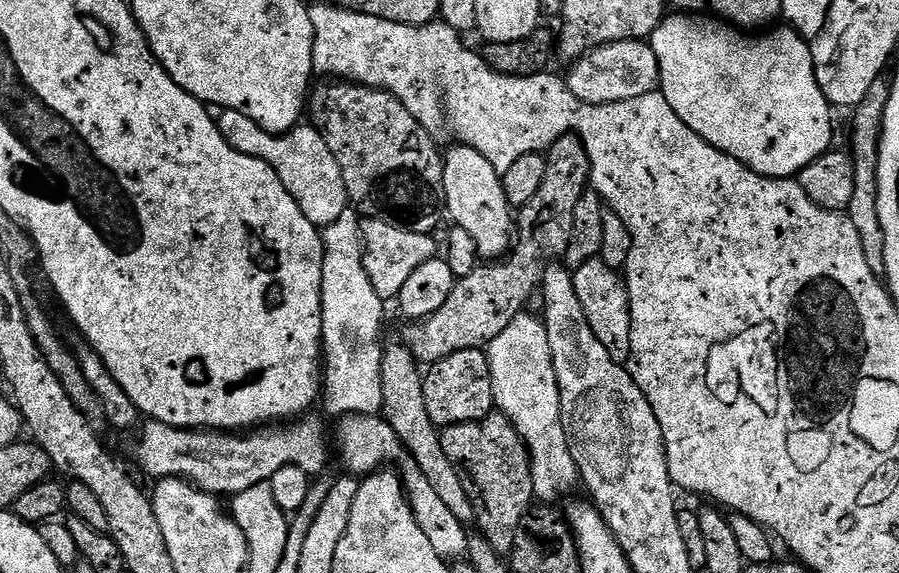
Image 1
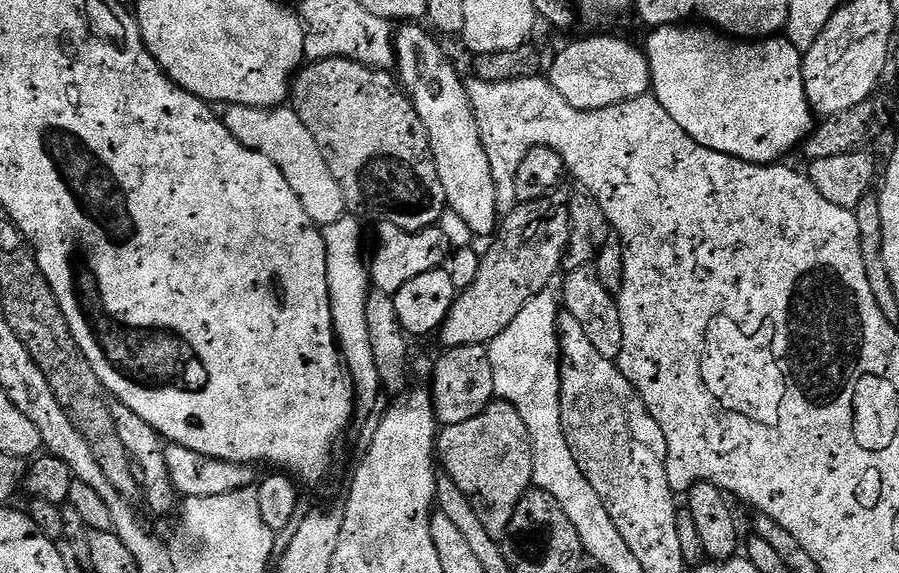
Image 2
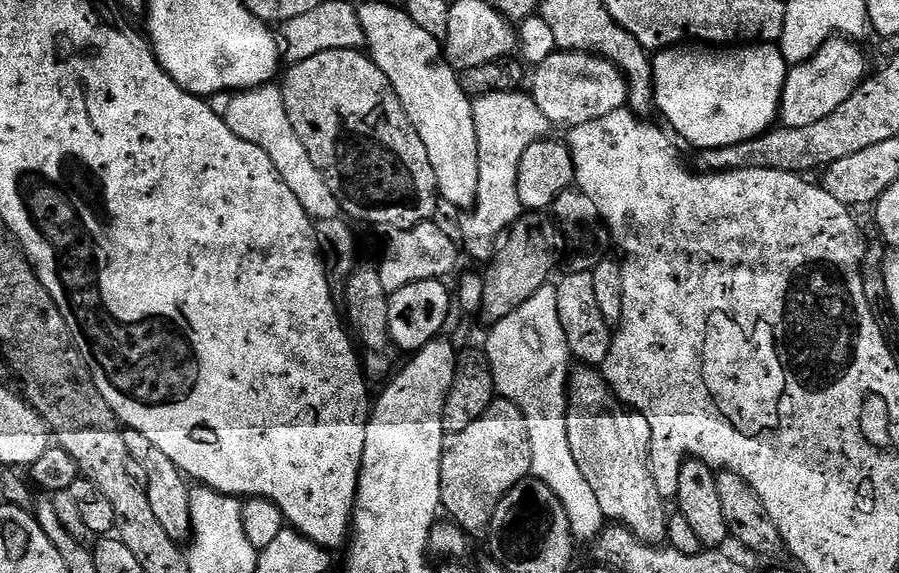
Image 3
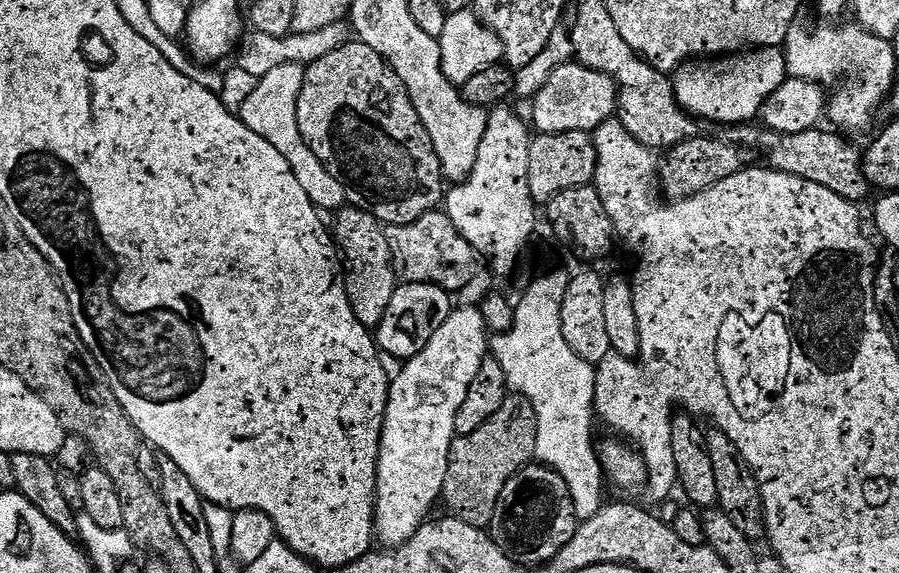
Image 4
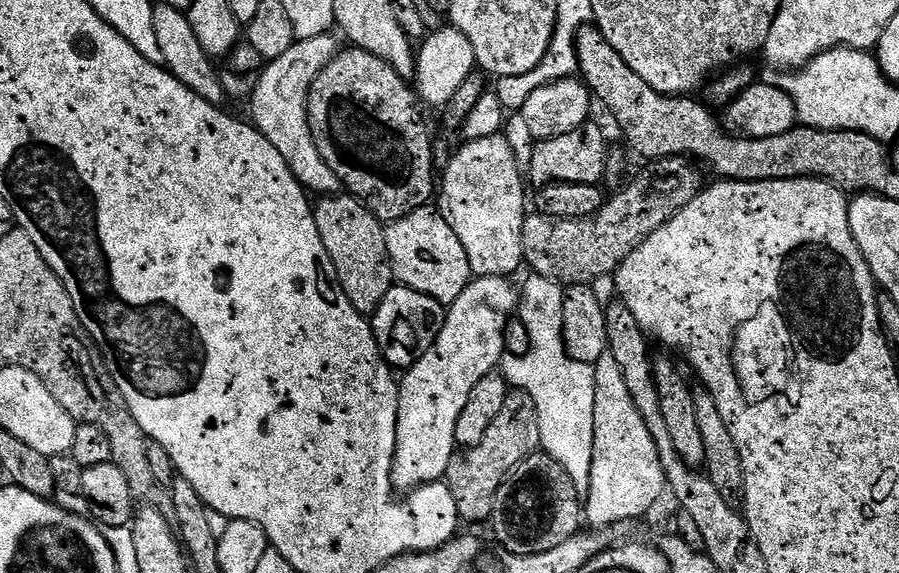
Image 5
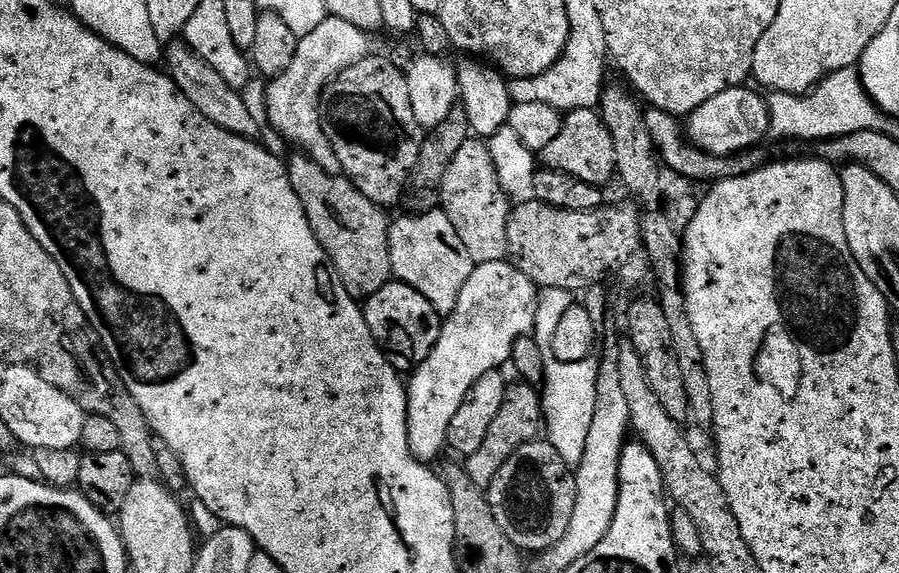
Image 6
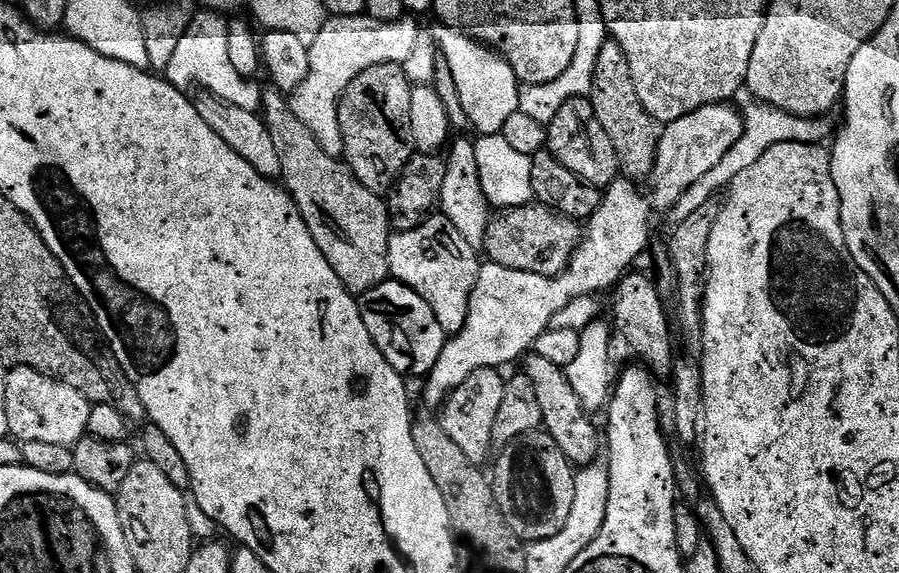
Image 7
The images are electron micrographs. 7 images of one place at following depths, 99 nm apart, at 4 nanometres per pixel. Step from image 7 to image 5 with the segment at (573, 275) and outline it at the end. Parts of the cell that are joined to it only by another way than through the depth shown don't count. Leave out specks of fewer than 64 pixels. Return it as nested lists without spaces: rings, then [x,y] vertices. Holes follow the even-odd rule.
[[[475,277],[472,283],[466,286],[466,290],[462,290],[462,294],[458,294],[458,298],[447,309],[444,325],[434,342],[434,346],[430,346],[430,350],[426,350],[426,354],[422,354],[422,358],[418,358],[418,362],[403,373],[404,380],[402,376],[398,384],[400,397],[398,398],[398,422],[396,423],[396,461],[392,463],[393,489],[413,488],[413,490],[419,490],[426,484],[435,484],[447,477],[450,458],[458,451],[458,445],[454,438],[454,426],[458,426],[458,414],[462,414],[462,409],[466,406],[466,398],[470,398],[470,390],[474,390],[474,386],[478,386],[478,382],[482,382],[482,378],[486,378],[486,374],[497,371],[498,365],[506,356],[504,350],[504,331],[518,308],[518,292],[517,289],[512,289],[512,282],[511,279],[505,277]]]

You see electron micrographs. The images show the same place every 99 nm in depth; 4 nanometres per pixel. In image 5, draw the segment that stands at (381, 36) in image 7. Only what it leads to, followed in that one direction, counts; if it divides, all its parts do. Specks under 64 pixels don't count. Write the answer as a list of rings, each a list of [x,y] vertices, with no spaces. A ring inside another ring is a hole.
[[[329,34],[296,40],[281,57],[271,61],[259,73],[260,81],[252,92],[251,123],[266,137],[270,146],[282,154],[282,158],[290,161],[297,180],[305,189],[320,192],[316,194],[332,194],[338,188],[336,176],[330,166],[324,164],[322,154],[318,154],[318,146],[308,126],[308,95],[318,74],[322,74],[326,65],[336,57],[338,45],[334,37]]]

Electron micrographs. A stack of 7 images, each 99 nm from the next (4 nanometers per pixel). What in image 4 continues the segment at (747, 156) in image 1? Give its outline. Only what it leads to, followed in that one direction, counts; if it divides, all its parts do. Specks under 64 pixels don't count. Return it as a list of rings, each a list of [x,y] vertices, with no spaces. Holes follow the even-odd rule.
[[[754,48],[739,54],[700,58],[681,64],[674,73],[672,89],[676,91],[677,102],[689,117],[735,126],[755,121],[764,103],[784,85],[787,76],[788,58],[780,48]]]

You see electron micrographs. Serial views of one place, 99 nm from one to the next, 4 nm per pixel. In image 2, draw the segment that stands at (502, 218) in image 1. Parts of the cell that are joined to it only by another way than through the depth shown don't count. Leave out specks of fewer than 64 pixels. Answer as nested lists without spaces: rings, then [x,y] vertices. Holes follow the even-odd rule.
[[[408,22],[401,27],[404,28],[401,32],[399,29],[395,33],[396,64],[398,69],[400,68],[399,79],[412,105],[418,110],[418,118],[422,118],[422,126],[426,126],[426,134],[430,138],[432,147],[432,157],[438,166],[438,178],[442,178],[442,190],[448,199],[447,207],[451,211],[453,208],[460,215],[461,222],[474,235],[491,237],[498,228],[496,183],[491,170],[490,158],[483,148],[479,124],[472,109],[472,99],[467,94],[465,77],[462,78],[456,73],[455,66],[448,61],[447,54],[440,49],[439,42],[435,40],[437,37],[427,27],[424,27],[425,29],[420,27],[424,26],[416,22]]]

